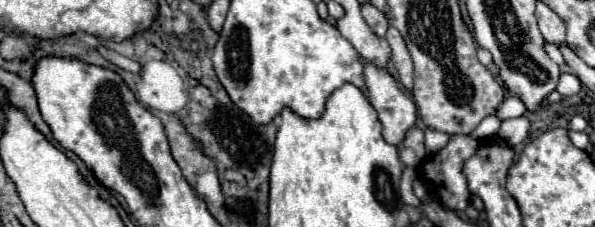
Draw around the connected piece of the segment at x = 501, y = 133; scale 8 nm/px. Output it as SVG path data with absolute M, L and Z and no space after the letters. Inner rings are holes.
M519 116L519 118L503 120L495 140L503 146L515 146L527 138L527 132L529 132L529 120L525 116Z

